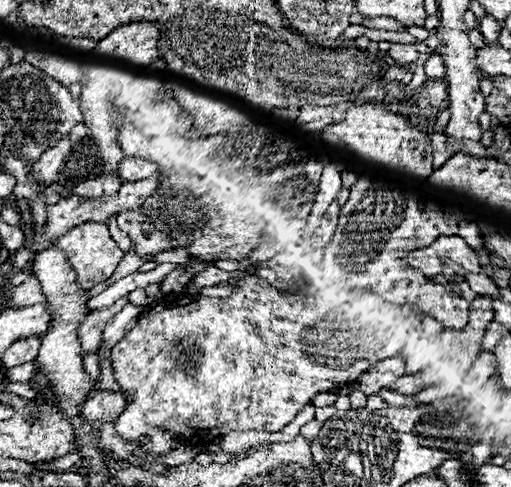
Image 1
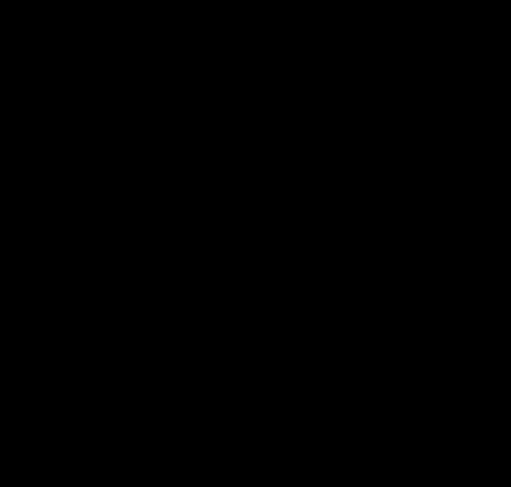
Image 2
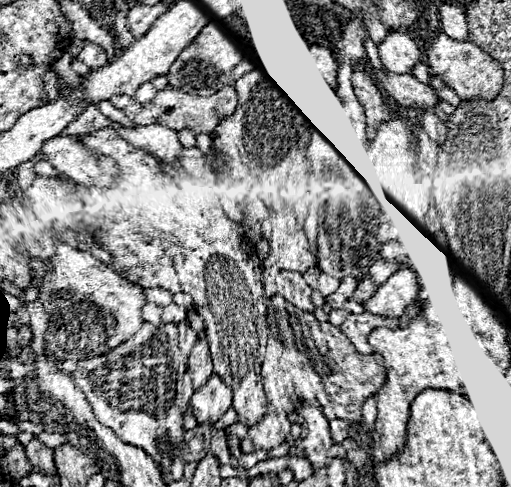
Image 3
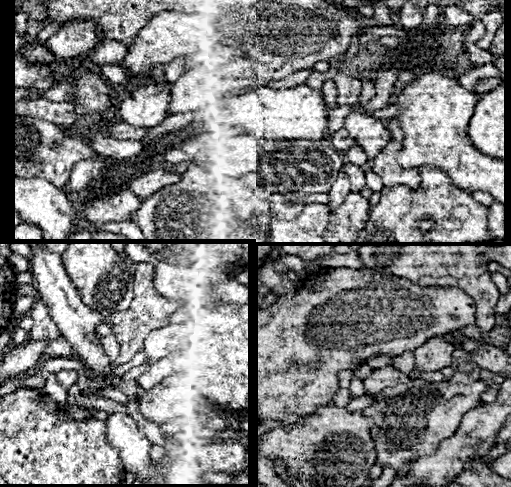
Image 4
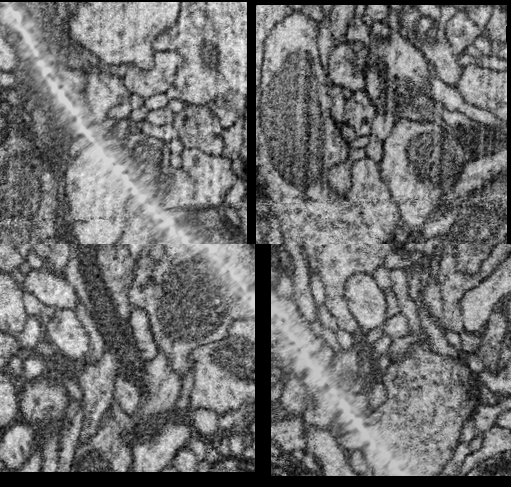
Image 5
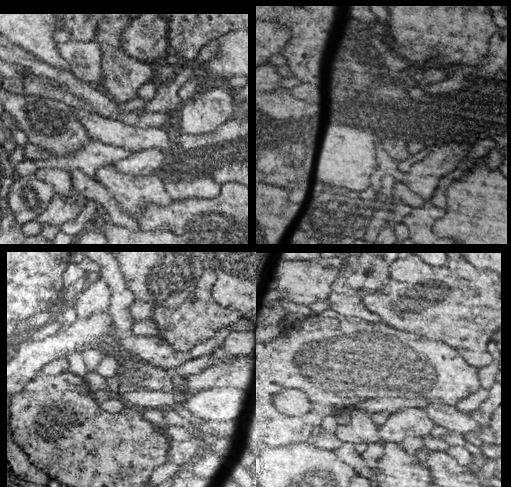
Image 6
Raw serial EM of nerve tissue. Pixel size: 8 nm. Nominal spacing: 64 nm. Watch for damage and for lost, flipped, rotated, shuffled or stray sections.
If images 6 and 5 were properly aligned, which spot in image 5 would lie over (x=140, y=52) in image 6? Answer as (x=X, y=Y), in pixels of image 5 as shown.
(x=12, y=393)

